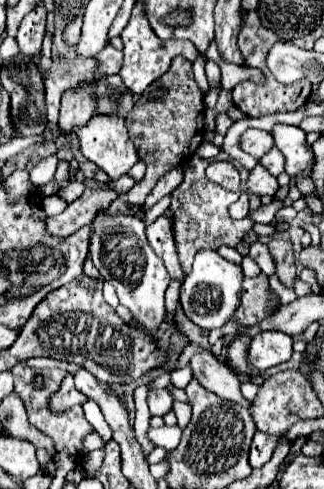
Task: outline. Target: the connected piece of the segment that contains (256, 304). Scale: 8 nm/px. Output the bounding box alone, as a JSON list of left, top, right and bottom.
[233,274,269,326]

